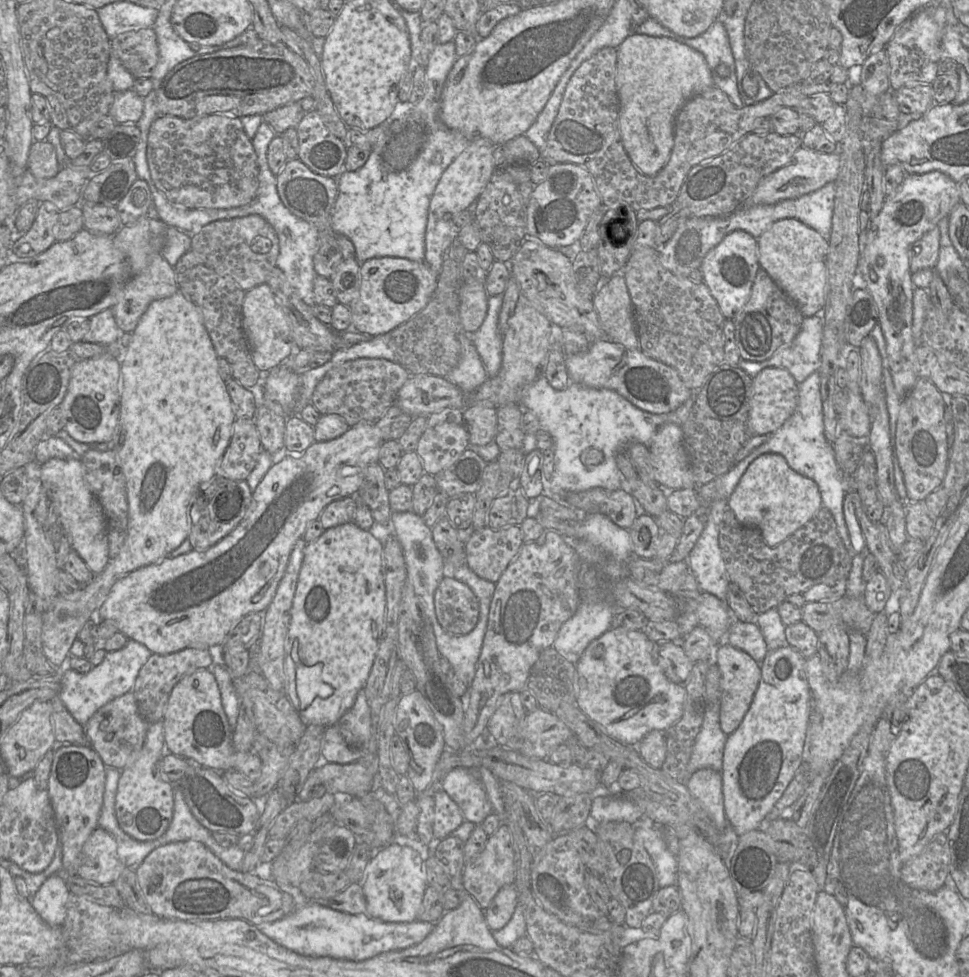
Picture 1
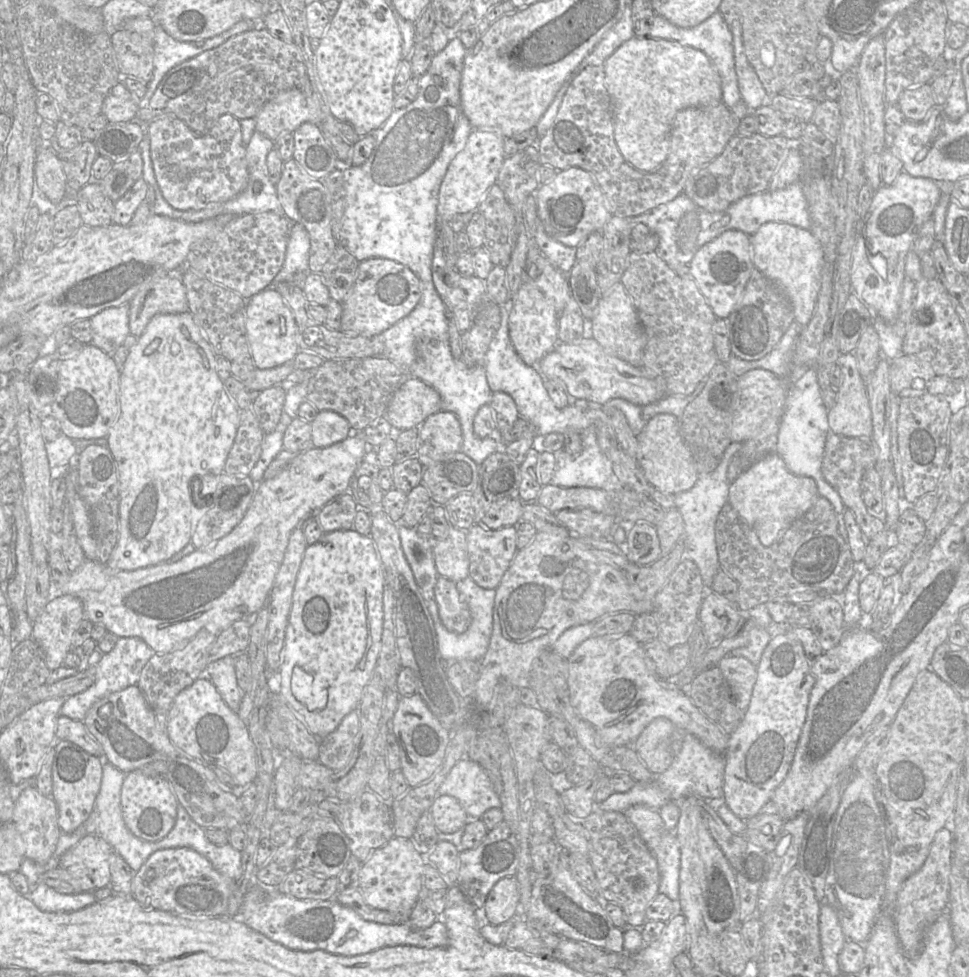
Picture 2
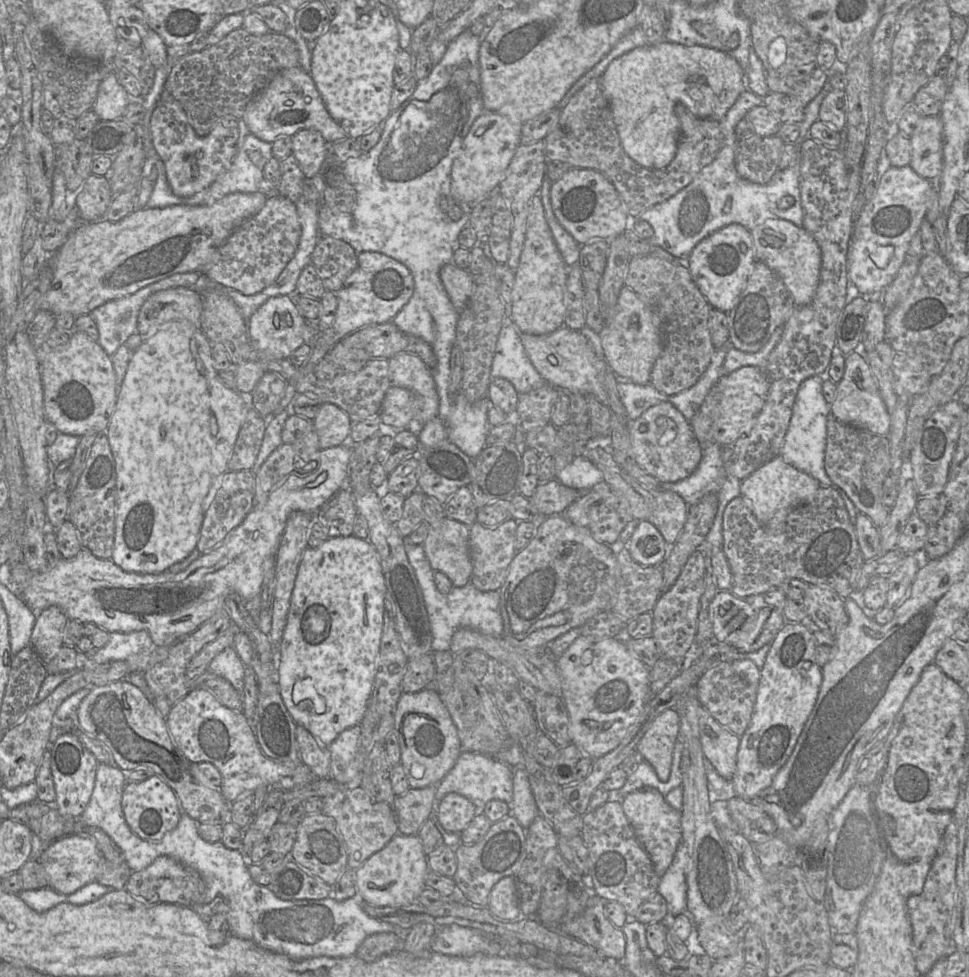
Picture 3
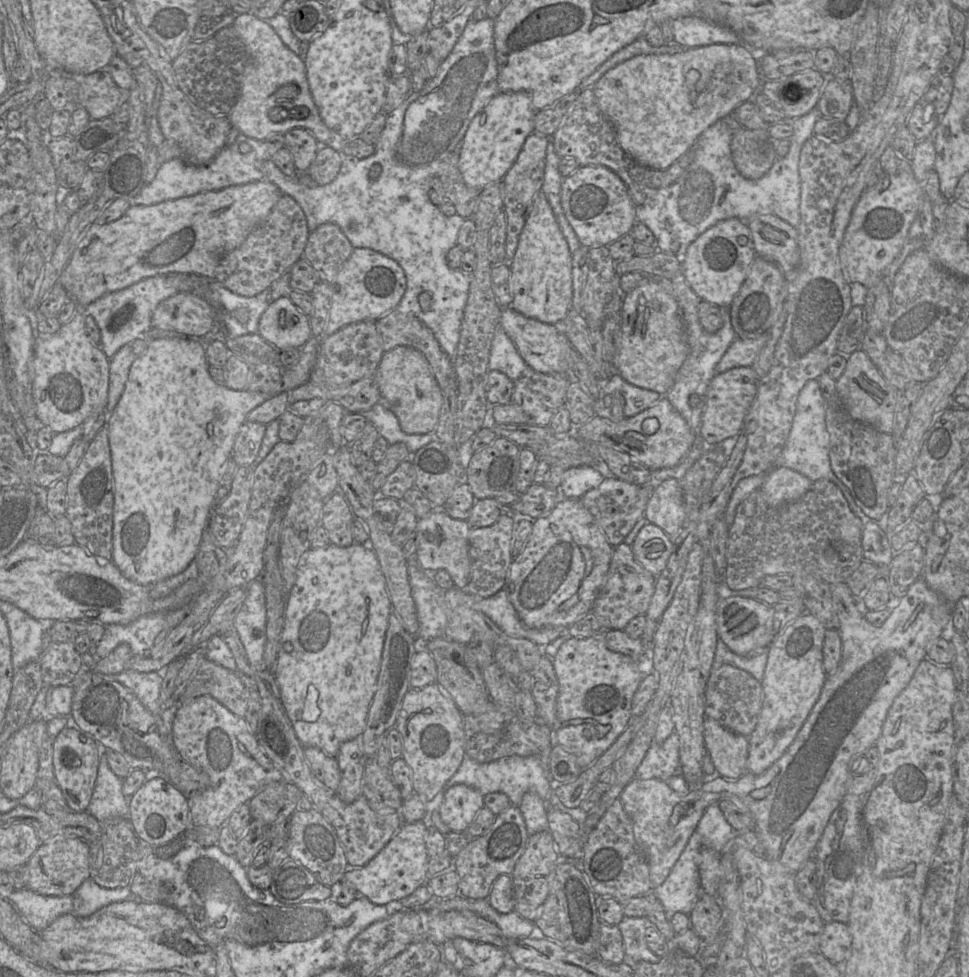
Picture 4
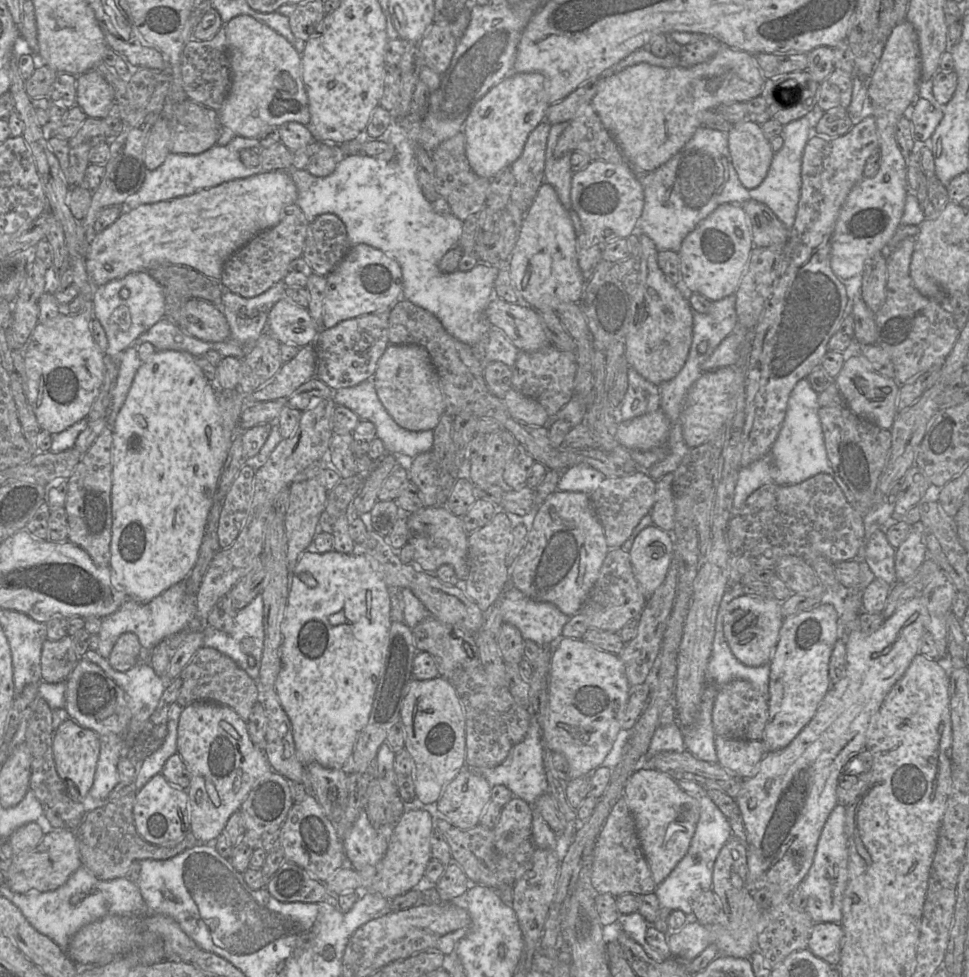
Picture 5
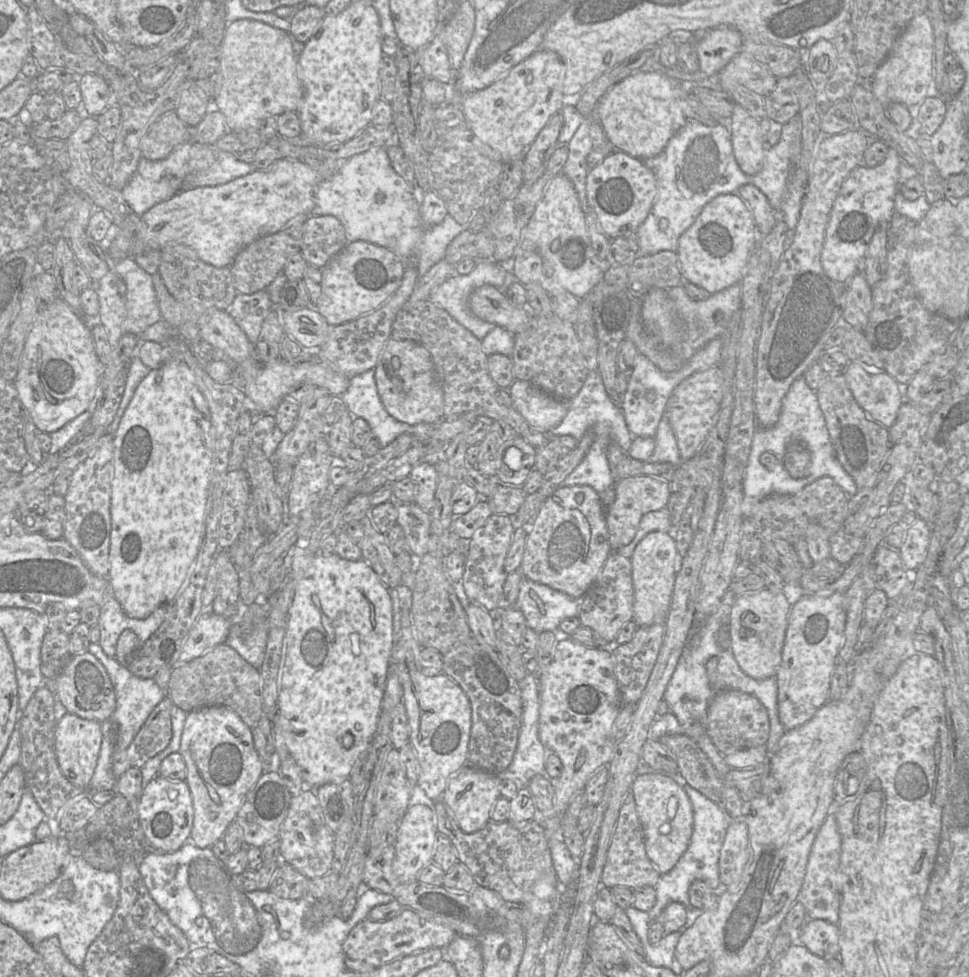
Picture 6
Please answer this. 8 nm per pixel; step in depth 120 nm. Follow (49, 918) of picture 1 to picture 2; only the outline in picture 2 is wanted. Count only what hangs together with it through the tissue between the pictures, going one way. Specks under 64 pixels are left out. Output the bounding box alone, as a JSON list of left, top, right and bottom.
[23,882,96,912]

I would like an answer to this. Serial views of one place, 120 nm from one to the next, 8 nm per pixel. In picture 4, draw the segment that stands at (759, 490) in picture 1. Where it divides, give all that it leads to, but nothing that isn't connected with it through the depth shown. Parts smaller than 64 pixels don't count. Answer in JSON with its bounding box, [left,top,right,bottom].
[761,467,812,507]

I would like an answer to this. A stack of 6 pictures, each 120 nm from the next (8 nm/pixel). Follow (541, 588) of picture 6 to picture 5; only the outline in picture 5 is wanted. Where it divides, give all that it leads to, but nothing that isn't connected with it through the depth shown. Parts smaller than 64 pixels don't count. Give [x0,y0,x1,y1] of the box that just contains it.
[500,584,571,650]

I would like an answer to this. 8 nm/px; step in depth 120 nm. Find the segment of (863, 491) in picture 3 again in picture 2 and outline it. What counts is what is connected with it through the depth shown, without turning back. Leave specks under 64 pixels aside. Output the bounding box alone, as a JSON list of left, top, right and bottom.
[822,431,886,541]

